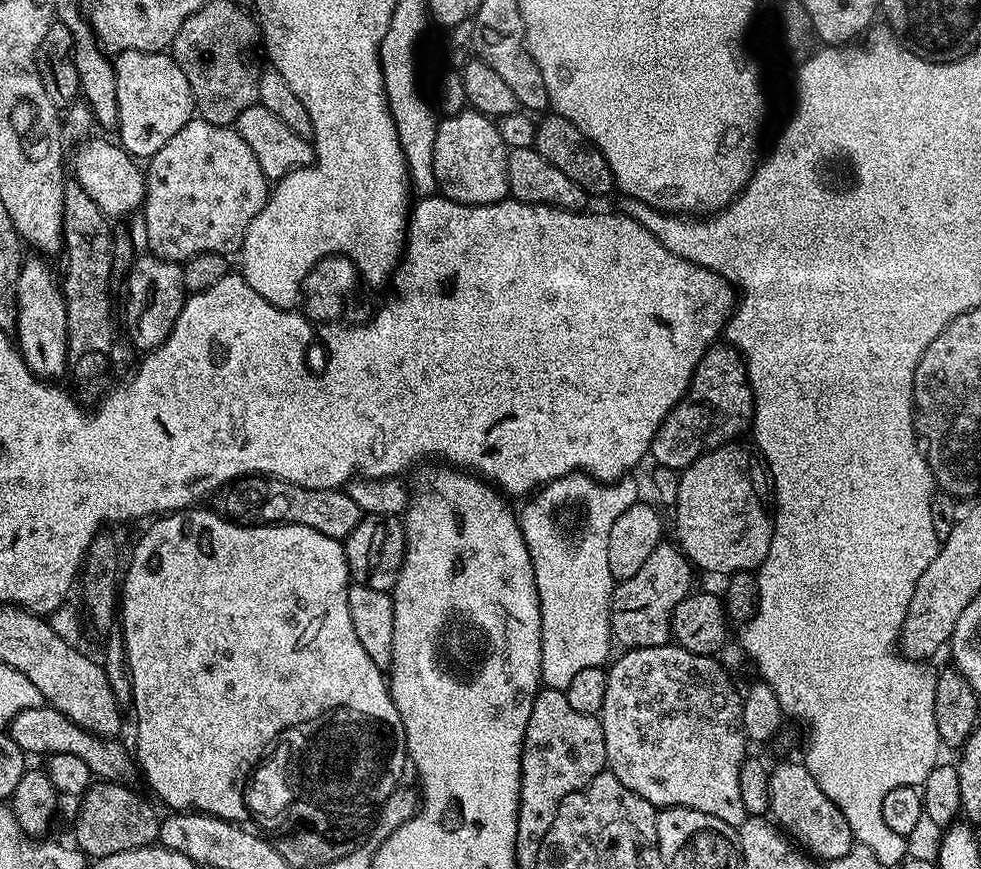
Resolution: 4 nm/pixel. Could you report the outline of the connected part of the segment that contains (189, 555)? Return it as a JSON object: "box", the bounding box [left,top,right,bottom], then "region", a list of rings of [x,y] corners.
{"box":[118,510,385,821],"region":[[[181,510],[171,514],[165,514],[152,524],[144,532],[144,537],[136,544],[132,552],[132,561],[127,561],[126,571],[122,576],[122,591],[118,596],[118,620],[122,625],[124,634],[124,649],[128,655],[128,669],[132,675],[132,703],[131,711],[136,711],[136,748],[134,747],[134,759],[142,773],[142,780],[148,783],[148,788],[168,807],[168,810],[191,810],[206,816],[217,816],[219,820],[239,821],[239,816],[248,816],[247,802],[238,802],[238,782],[244,780],[246,766],[252,764],[252,759],[260,753],[262,742],[270,739],[271,732],[280,732],[284,724],[290,724],[292,720],[300,720],[304,716],[316,716],[322,714],[322,709],[339,706],[340,700],[348,700],[344,686],[366,686],[370,682],[383,682],[385,673],[374,662],[370,662],[370,654],[362,650],[362,642],[358,642],[358,634],[354,634],[354,622],[350,622],[350,602],[348,601],[348,586],[350,577],[348,574],[348,563],[344,553],[343,543],[326,534],[318,534],[318,530],[310,530],[310,526],[301,524],[257,524],[233,522],[223,515],[215,516],[212,512],[196,512],[197,510]]]}

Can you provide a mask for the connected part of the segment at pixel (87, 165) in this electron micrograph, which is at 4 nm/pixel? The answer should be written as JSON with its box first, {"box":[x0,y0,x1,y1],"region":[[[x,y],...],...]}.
{"box":[74,139,145,216],"region":[[[87,139],[74,160],[74,178],[98,202],[98,206],[104,211],[105,216],[130,215],[132,211],[139,209],[144,203],[144,178],[145,169],[140,168],[135,159],[129,156],[127,150],[121,148],[119,143],[108,140]]]}

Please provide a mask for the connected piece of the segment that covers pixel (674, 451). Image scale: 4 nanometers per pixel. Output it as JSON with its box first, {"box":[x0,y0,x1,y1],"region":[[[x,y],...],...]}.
{"box":[651,346,752,470],"region":[[[713,346],[698,362],[686,394],[674,407],[672,413],[660,423],[656,437],[652,439],[651,459],[657,465],[677,470],[689,468],[699,456],[726,443],[735,441],[739,432],[747,433],[752,423],[752,386],[748,383],[748,373],[743,359],[731,347]]]}

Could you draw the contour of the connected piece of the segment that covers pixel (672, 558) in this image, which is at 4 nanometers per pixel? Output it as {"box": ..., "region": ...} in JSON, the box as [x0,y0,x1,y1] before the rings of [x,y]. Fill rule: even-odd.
{"box":[612,542,693,649],"region":[[[662,542],[638,566],[638,574],[619,581],[612,590],[612,635],[621,649],[654,647],[669,643],[672,611],[693,591],[693,565],[679,547]]]}

